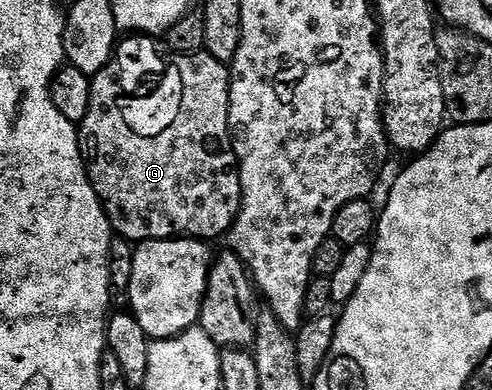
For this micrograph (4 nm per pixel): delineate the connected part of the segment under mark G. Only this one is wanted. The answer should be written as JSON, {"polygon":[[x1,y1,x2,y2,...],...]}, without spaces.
{"polygon":[[149,34,126,35,118,43,107,67,92,77,91,106,87,106,87,118,83,118,83,122,79,125,81,154,85,157,85,169,89,171,89,180,93,183,95,194,100,198,109,224,116,235,124,236,126,240,134,242,174,238,213,242,216,236,224,237,228,233,229,227,236,222,237,215,241,212,241,171,237,165,237,155,229,133,230,69,215,58,211,58,204,50,192,54,166,54,162,45,158,41,157,45,153,40,156,39]]}

